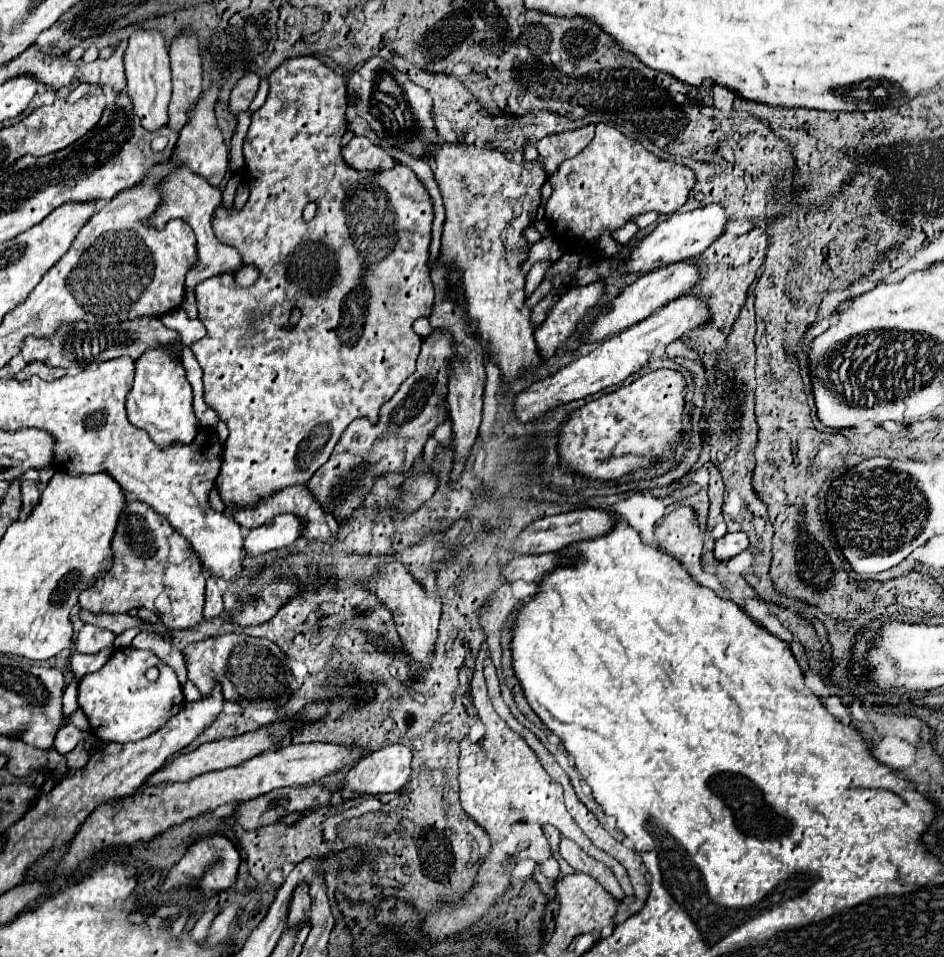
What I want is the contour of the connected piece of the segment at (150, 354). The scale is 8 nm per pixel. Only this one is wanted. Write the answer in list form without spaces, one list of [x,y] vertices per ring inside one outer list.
[[[147,348],[135,360],[135,382],[127,396],[127,414],[129,420],[135,426],[145,428],[159,446],[169,446],[171,442],[191,442],[195,438],[199,420],[193,412],[193,388],[187,380],[185,368],[169,348]]]

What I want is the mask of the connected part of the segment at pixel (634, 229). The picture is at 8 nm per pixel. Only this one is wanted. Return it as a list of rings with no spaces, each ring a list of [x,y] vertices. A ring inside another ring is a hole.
[[[631,221],[625,224],[623,228],[620,228],[619,230],[613,232],[612,237],[622,244],[627,244],[630,240],[633,239],[633,237],[639,230],[640,228]]]

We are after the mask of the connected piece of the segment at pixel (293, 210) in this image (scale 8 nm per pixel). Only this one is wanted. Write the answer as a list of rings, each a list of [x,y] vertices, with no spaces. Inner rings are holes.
[[[293,56],[285,58],[281,66],[271,72],[271,90],[263,108],[251,114],[251,126],[243,140],[243,156],[247,168],[247,182],[251,184],[251,196],[241,210],[233,207],[231,212],[219,208],[213,219],[213,228],[221,242],[231,244],[239,250],[243,264],[255,264],[259,268],[259,280],[249,288],[239,288],[233,280],[233,274],[219,274],[211,280],[201,282],[195,288],[199,320],[207,328],[207,336],[195,342],[193,354],[203,368],[203,384],[205,384],[205,402],[219,414],[229,426],[229,438],[225,442],[223,466],[217,480],[219,496],[225,502],[225,516],[233,518],[237,510],[251,510],[257,508],[263,500],[271,498],[275,492],[281,492],[289,486],[303,486],[309,478],[321,468],[339,440],[341,432],[359,416],[367,416],[371,420],[377,418],[379,408],[393,398],[399,390],[401,382],[405,382],[415,372],[415,360],[419,356],[421,336],[413,332],[413,322],[421,316],[429,316],[433,306],[433,286],[427,272],[427,258],[429,258],[429,242],[431,242],[431,220],[433,220],[433,204],[421,180],[415,172],[403,164],[395,166],[387,172],[357,172],[345,164],[341,156],[341,138],[347,132],[345,120],[345,82],[333,68],[323,64],[319,56]],[[285,196],[299,196],[301,200],[287,200]],[[307,202],[317,202],[317,214],[313,222],[303,222],[303,208]],[[291,308],[301,310],[301,320],[289,326],[289,312]]]

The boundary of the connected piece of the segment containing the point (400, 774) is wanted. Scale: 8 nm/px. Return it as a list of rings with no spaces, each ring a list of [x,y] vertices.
[[[389,744],[379,748],[375,754],[369,754],[353,768],[353,778],[343,784],[343,798],[351,798],[353,794],[387,794],[399,792],[411,778],[411,750],[401,744]]]

